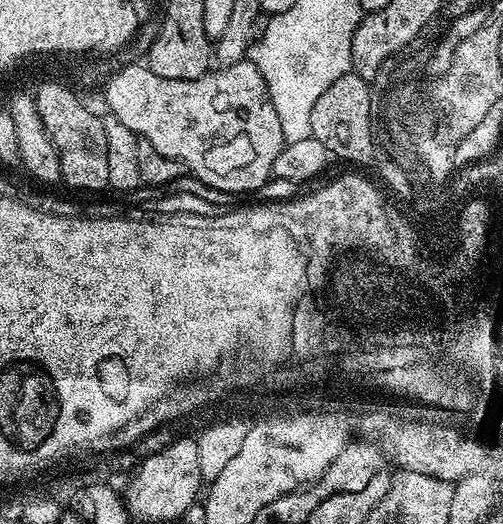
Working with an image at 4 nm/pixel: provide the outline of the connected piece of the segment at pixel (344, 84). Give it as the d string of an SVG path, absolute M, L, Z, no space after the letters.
M349 72L338 76L338 80L334 80L334 84L330 84L330 88L326 88L326 92L322 92L322 96L318 96L318 100L314 100L314 109L310 111L311 137L318 140L318 144L325 146L329 155L336 157L337 154L345 164L352 164L355 158L368 156L368 136L365 127L371 124L372 91L373 87L370 85L369 79L363 78L362 75L355 72Z

